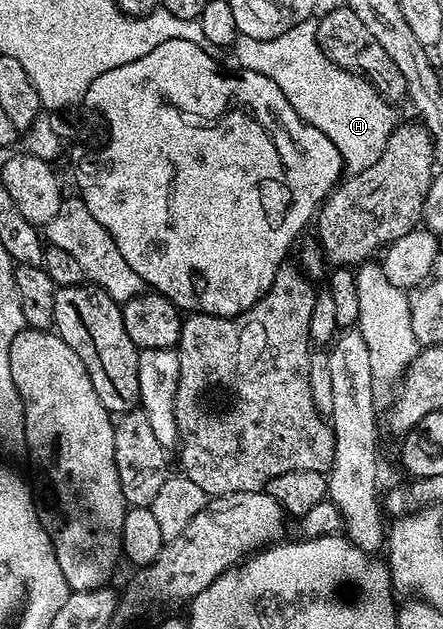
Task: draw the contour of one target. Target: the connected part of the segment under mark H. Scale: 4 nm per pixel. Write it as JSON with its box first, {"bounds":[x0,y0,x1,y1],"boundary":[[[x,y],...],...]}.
{"bounds":[231,18,399,174],"boundary":[[[310,18],[299,22],[299,26],[291,26],[287,34],[279,34],[279,38],[247,38],[238,35],[231,49],[232,55],[237,55],[238,65],[251,70],[255,74],[263,74],[263,78],[271,78],[279,90],[283,90],[287,102],[315,130],[323,130],[331,142],[335,142],[335,150],[339,150],[341,163],[346,173],[352,174],[367,170],[375,162],[379,162],[379,154],[387,146],[387,138],[393,133],[399,117],[393,113],[394,105],[373,89],[368,80],[346,70],[331,66],[325,56],[325,51],[317,46],[317,20]]]}

